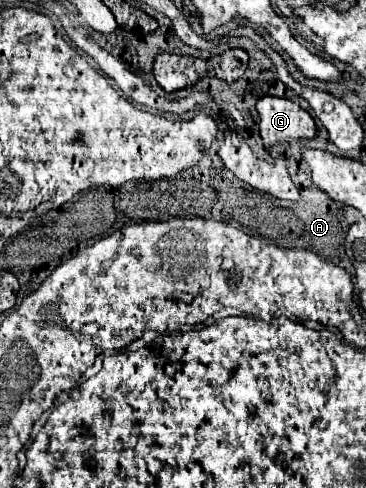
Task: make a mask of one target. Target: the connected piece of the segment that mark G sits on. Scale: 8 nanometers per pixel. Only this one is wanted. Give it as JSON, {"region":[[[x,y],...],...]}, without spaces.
{"region":[[[264,96],[256,108],[260,114],[260,136],[266,148],[318,136],[314,118],[292,100]]]}

